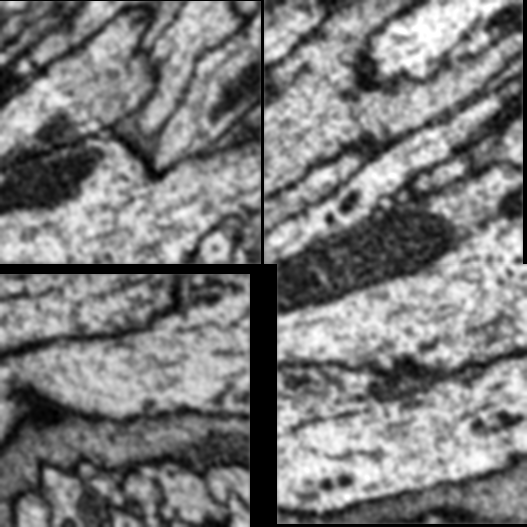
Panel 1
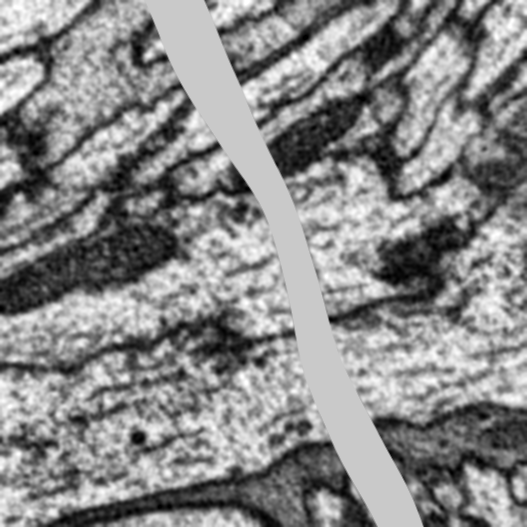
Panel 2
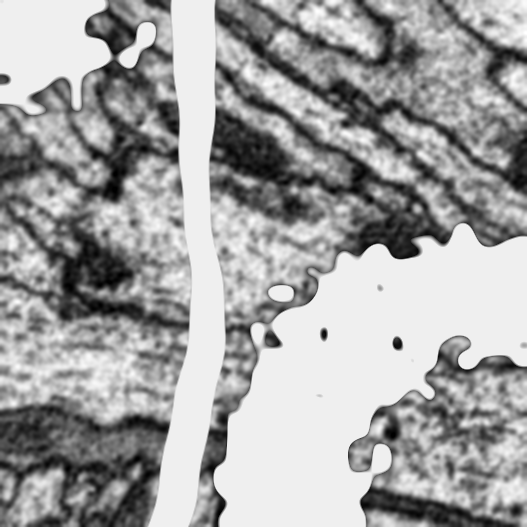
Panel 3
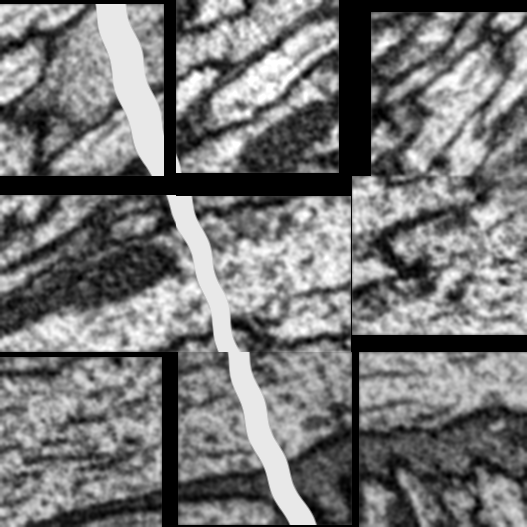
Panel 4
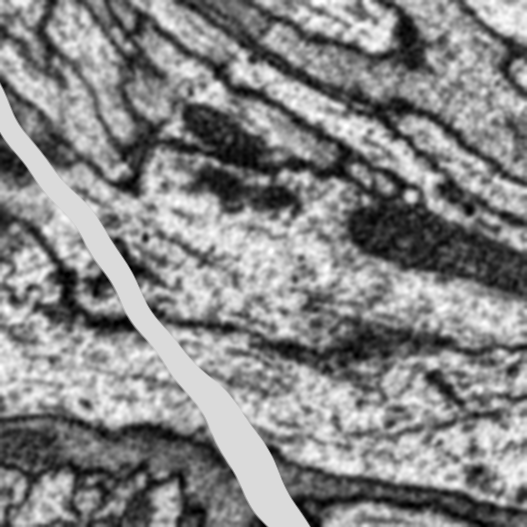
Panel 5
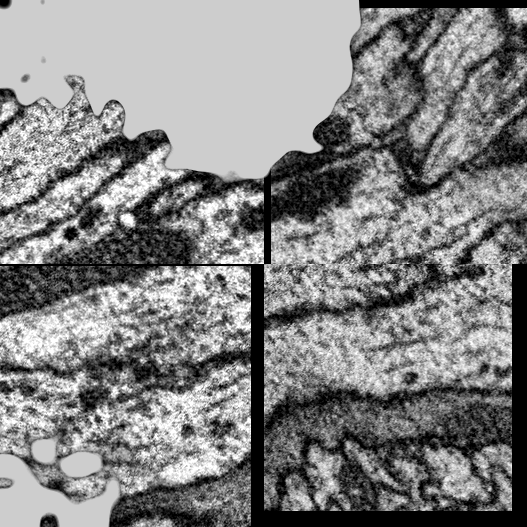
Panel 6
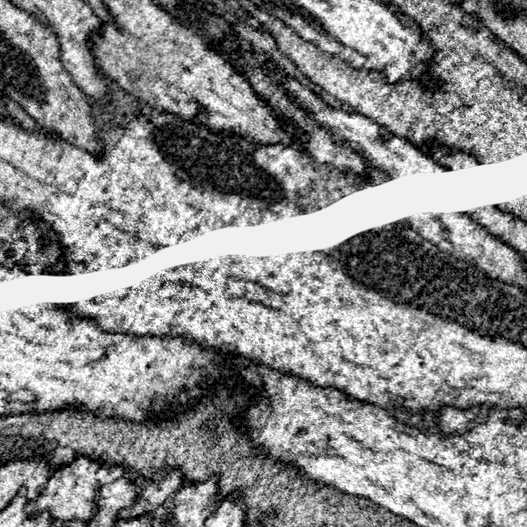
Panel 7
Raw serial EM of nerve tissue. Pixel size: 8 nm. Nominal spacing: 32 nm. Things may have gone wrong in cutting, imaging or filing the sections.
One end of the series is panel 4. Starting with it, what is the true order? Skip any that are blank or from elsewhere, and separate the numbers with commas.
4, 2, 3, 5, 6, 1, 7

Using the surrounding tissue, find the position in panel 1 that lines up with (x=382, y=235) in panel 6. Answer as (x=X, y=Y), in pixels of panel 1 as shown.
(x=109, y=227)

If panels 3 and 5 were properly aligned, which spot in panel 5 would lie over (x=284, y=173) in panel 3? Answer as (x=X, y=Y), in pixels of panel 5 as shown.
(x=273, y=165)

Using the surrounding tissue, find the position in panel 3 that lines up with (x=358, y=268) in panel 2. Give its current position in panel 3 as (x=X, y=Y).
(x=165, y=272)

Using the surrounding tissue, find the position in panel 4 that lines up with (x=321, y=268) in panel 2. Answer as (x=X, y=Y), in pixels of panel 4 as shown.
(x=327, y=288)

